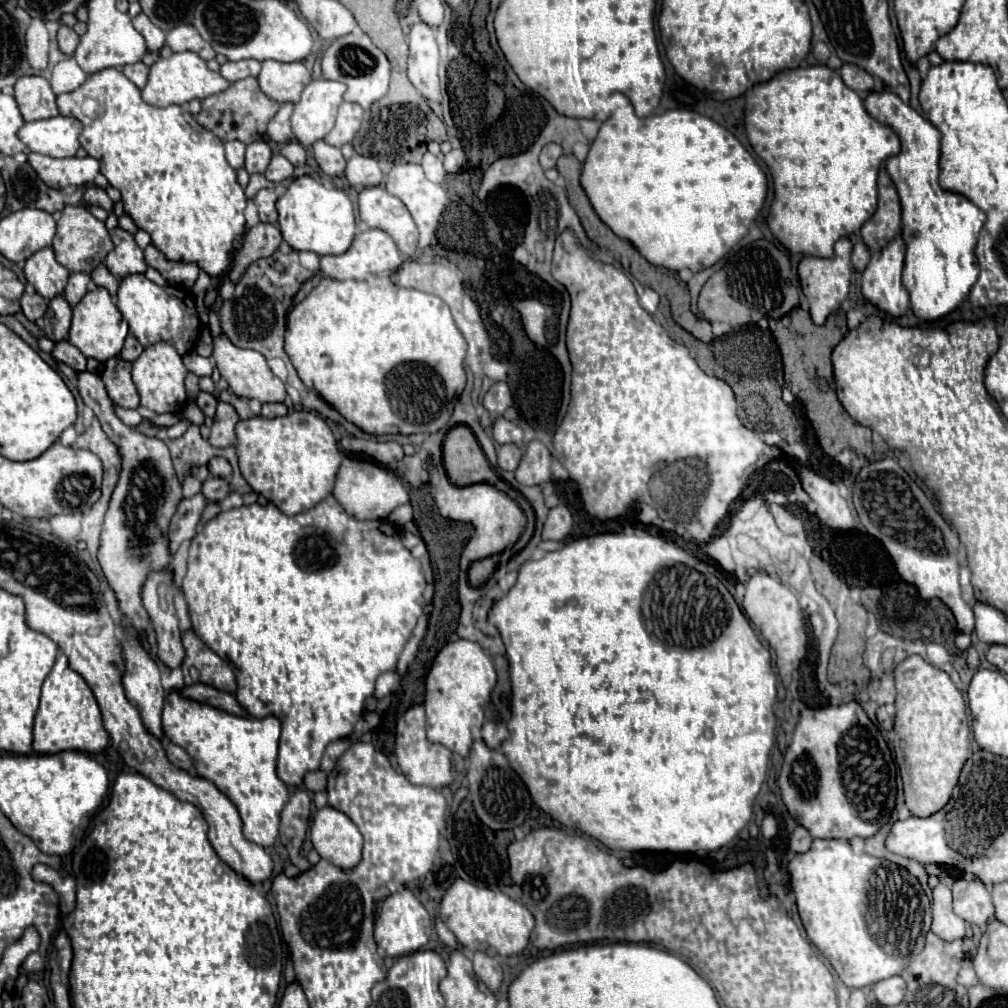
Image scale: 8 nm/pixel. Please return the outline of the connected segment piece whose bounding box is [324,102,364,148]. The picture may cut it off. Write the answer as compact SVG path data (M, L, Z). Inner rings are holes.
M342 102L340 110L338 110L336 124L334 124L334 128L326 134L324 140L326 140L328 144L336 146L336 148L342 148L344 144L352 142L352 138L354 138L356 132L360 130L362 114L364 114L364 110L362 110L358 104Z

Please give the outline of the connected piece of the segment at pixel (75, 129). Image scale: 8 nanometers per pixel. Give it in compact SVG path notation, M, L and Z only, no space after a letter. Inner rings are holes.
M54 116L46 120L26 122L18 130L18 136L32 152L46 154L52 158L68 158L74 156L80 148L80 132L80 120L68 116Z

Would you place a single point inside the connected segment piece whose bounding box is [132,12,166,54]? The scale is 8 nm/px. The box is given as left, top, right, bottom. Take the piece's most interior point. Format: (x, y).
(154, 37)

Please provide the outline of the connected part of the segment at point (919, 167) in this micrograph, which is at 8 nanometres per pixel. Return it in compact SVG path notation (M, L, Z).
M884 90L880 96L878 92L870 92L864 98L864 106L872 118L890 126L902 144L900 154L886 162L886 170L896 184L902 204L902 240L906 244L902 284L910 294L912 312L920 320L940 320L968 298L978 280L980 266L974 250L986 214L968 198L940 188L940 132L936 126L924 120L890 90Z

